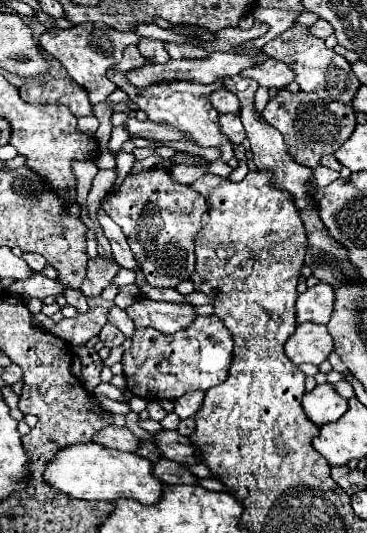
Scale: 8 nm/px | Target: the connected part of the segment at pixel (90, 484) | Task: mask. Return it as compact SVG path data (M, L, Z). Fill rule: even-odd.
M82 443L58 449L52 461L48 461L46 465L44 483L74 499L116 501L120 497L128 497L144 505L156 503L162 493L162 483L154 479L152 463L148 459L140 459L140 455L122 453L96 443Z

